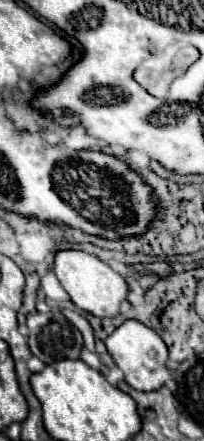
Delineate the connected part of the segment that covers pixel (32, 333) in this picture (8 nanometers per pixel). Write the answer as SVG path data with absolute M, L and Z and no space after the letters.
M59 310L27 314L27 328L29 348L41 362L79 358L83 348L81 332L77 332Z

